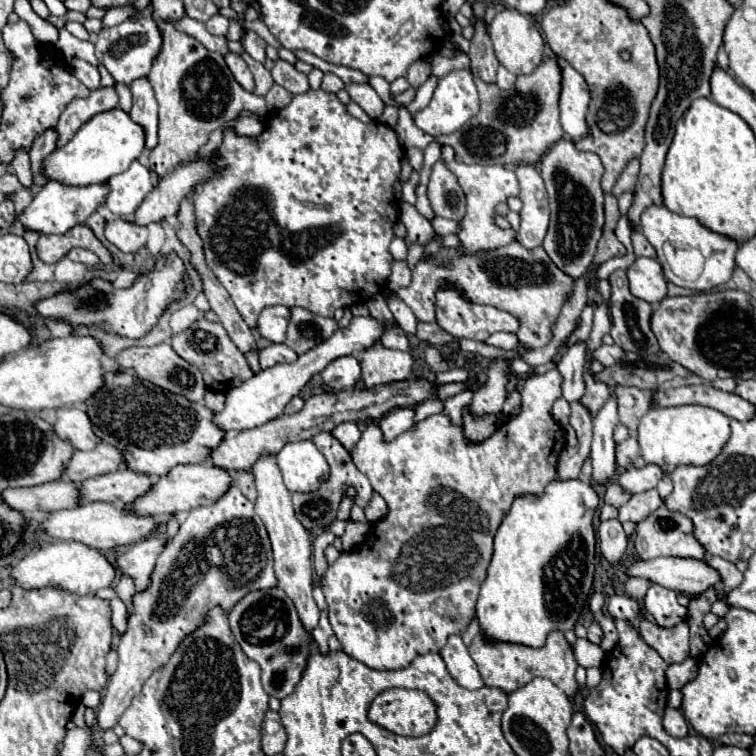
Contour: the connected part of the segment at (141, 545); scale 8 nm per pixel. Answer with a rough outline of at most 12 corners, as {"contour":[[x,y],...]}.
{"contour":[[164,535],[134,543],[116,559],[122,573],[136,579],[136,591],[148,587]]}

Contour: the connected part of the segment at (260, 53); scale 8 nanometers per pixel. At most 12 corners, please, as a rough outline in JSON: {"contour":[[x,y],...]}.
{"contour":[[246,31],[244,49],[248,55],[264,63],[266,43],[254,33]]}

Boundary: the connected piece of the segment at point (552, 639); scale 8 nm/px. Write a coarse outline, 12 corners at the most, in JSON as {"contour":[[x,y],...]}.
{"contour":[[564,633],[544,647],[488,643],[468,647],[488,687],[512,693],[534,677],[568,697],[578,667]]}

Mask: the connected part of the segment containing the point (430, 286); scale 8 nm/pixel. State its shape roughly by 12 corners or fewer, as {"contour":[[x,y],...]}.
{"contour":[[516,241],[418,261],[396,297],[434,321],[450,281],[516,315],[518,341],[550,343],[574,289],[544,247]]}

